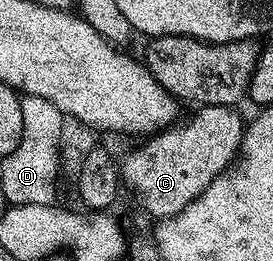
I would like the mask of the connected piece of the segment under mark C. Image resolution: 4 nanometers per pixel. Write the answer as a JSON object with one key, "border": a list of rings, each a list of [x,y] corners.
{"border":[[[203,106],[191,116],[190,122],[175,124],[153,136],[147,137],[143,146],[138,146],[134,154],[120,158],[120,182],[138,197],[138,202],[154,217],[154,220],[175,218],[192,200],[196,200],[225,170],[230,169],[238,150],[242,146],[244,118],[237,114],[237,109],[228,106]]]}

